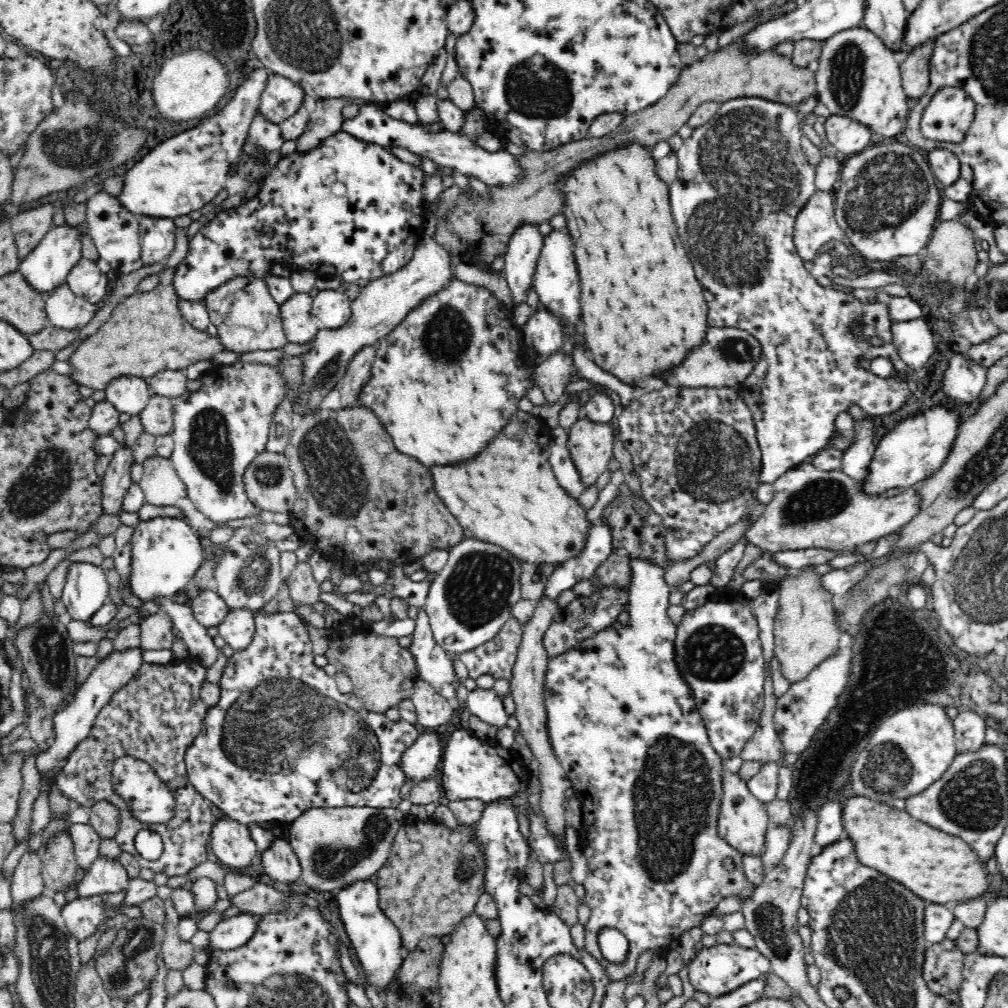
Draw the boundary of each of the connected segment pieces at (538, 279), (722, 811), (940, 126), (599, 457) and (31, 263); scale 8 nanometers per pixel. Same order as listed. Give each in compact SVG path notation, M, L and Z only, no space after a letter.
M552 231L543 238L543 247L537 260L536 274L533 278L533 289L538 295L539 304L550 314L557 315L562 335L572 339L575 347L582 345L586 349L581 323L581 284L569 234Z
M724 768L722 773L722 794L718 806L718 835L742 855L759 856L766 846L766 830L770 817L766 804L754 796L748 788L747 782L742 780L737 773L732 773Z
M946 86L928 102L921 118L921 132L927 139L960 142L974 122L974 107L964 90Z
M584 416L568 429L567 447L583 490L594 486L596 479L608 470L613 458L614 432L610 425L592 422Z
M65 220L52 225L52 228L44 235L44 238L34 247L34 250L28 254L19 271L26 277L26 281L38 290L38 292L47 293L55 286L66 282L70 271L82 259L82 240L87 235L85 221L79 225L70 225Z

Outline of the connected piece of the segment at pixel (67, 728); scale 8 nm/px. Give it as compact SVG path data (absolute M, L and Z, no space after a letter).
M140 647L125 648L124 650L114 649L107 657L99 659L88 678L74 692L72 700L53 716L55 742L46 752L37 753L36 756L36 763L38 763L42 777L48 769L58 764L60 758L67 758L73 746L90 732L93 720L102 707L117 690L120 690L121 686L128 684L134 678L142 664L144 664L143 649Z

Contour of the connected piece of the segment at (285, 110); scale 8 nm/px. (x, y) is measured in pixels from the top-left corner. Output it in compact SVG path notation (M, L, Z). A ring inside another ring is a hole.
M270 73L259 100L258 112L268 122L280 124L298 110L304 96L305 92L294 82Z

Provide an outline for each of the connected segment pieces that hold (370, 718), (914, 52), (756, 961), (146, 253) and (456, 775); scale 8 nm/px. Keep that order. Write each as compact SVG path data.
M293 610L269 616L256 614L255 635L252 642L244 650L234 651L233 655L227 658L220 682L217 684L220 687L218 702L207 710L200 734L194 739L192 746L185 754L185 765L190 784L204 798L208 799L217 813L246 825L265 823L279 824L289 828L290 825L296 823L296 820L300 819L300 816L313 808L370 807L386 809L399 807L401 803L400 790L405 782L404 773L399 766L400 757L420 738L423 730L404 719L400 722L392 722L386 717L386 713L374 713L368 710L354 692L342 694L337 687L335 678L314 663L314 656L312 643L304 631L300 616Z
M928 38L913 46L900 58L901 81L910 98L924 96L930 82L930 58L936 46L935 39Z
M735 943L730 944L712 944L712 946L703 946L698 952L690 953L685 949L688 958L687 971L688 980L696 991L708 993L712 998L719 994L730 992L737 989L747 982L761 978L761 974L771 970L769 960L762 956L758 950L738 946Z
M139 218L141 261L145 265L154 264L170 255L174 250L176 225L170 218Z
M457 729L450 734L443 746L441 762L441 790L448 803L480 799L492 805L507 798L516 811L519 807L516 798L527 788L531 776L518 750L503 748L493 739L478 738L469 729Z

